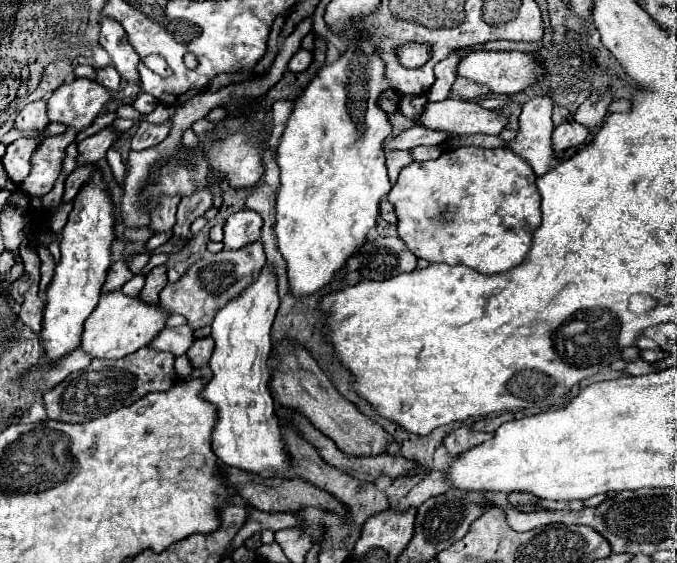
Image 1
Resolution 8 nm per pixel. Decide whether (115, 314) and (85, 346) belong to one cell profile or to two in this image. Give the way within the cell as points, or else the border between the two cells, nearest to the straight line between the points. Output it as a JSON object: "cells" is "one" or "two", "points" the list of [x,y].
{"cells":"one","points":[[95,344]]}

